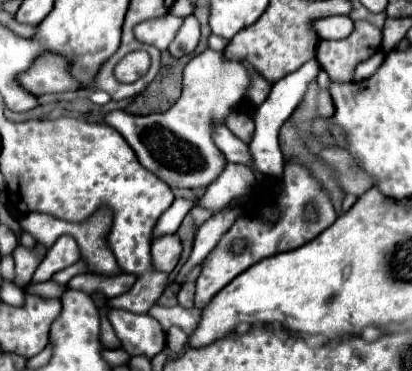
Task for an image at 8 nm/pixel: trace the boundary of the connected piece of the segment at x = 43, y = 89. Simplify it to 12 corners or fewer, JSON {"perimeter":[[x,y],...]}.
{"perimeter":[[43,55],[21,75],[33,93],[61,93],[67,83],[67,63]]}

